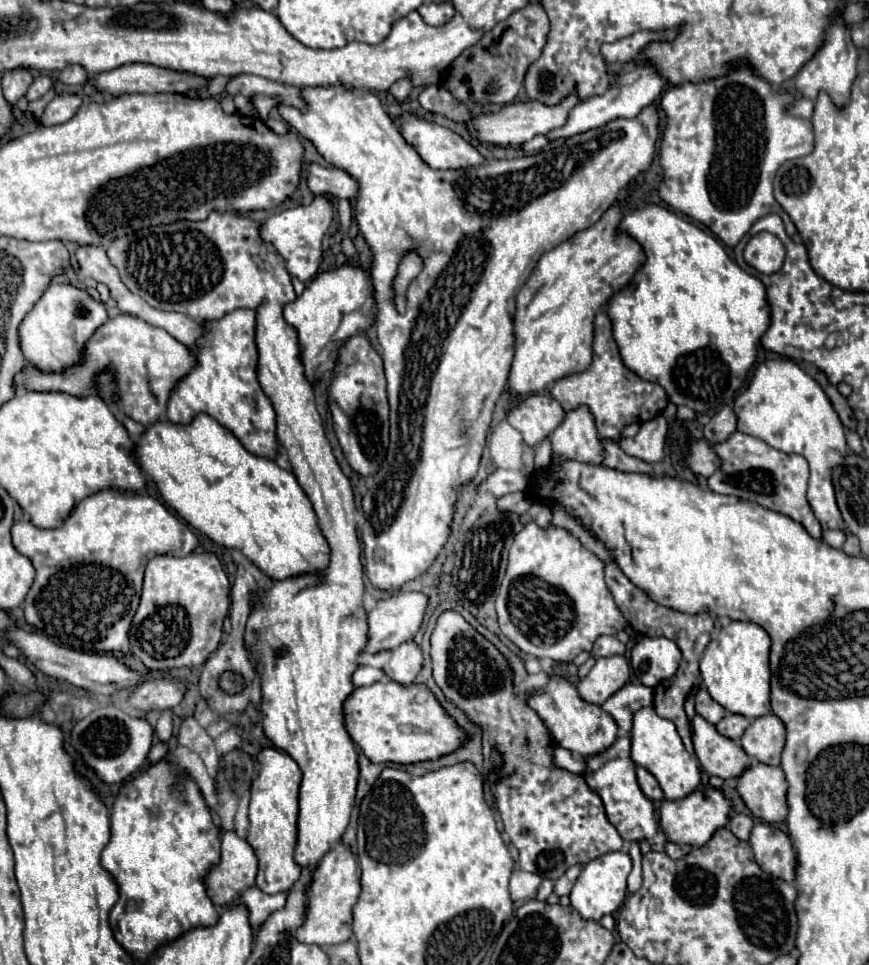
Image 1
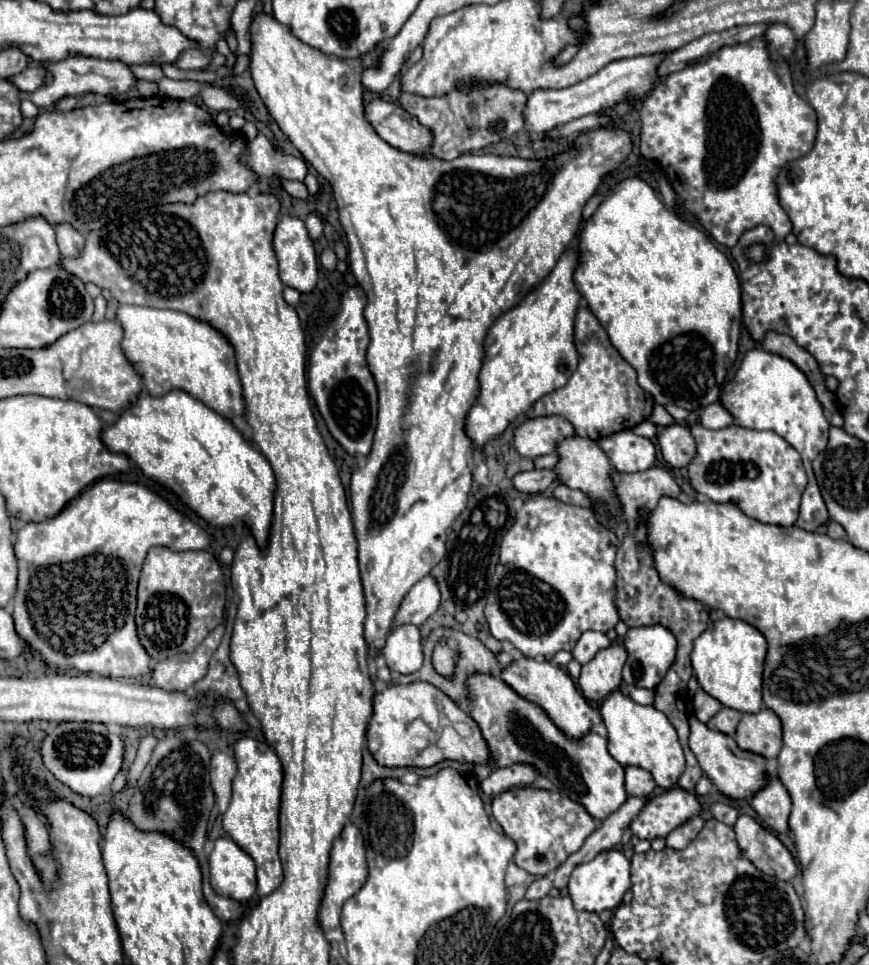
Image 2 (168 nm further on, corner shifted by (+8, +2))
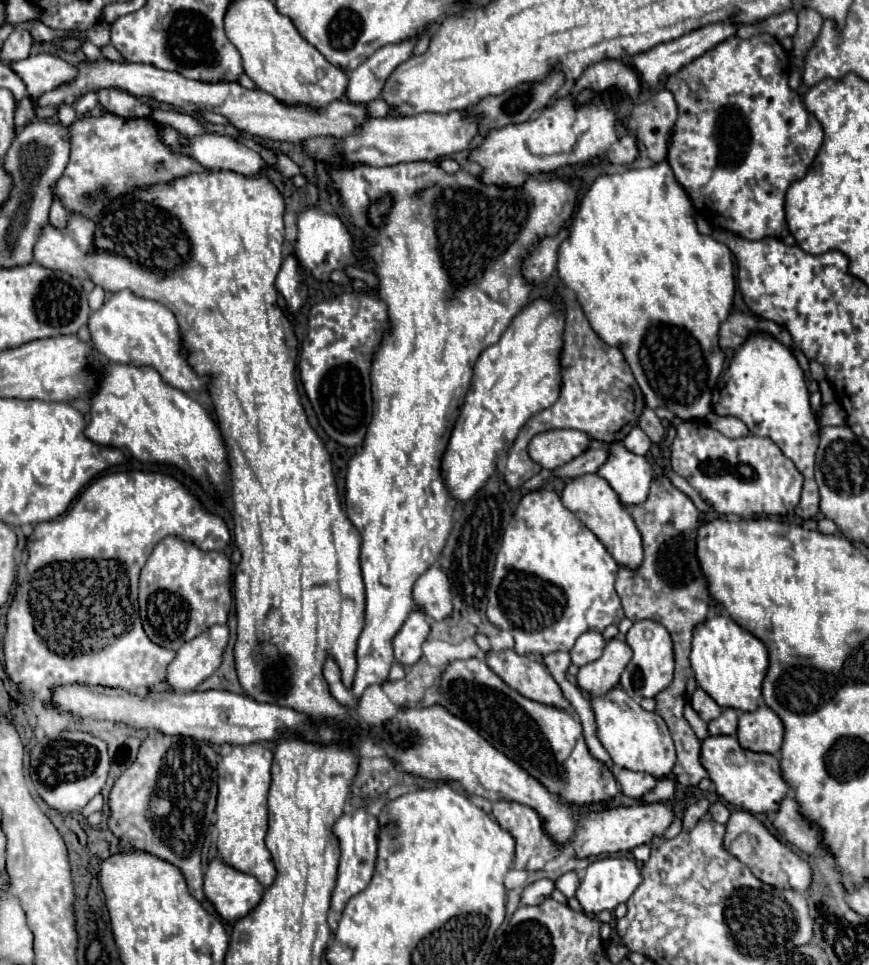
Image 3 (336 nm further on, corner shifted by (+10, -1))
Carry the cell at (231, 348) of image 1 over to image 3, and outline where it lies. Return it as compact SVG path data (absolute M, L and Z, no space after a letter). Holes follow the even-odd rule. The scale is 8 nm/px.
M121 290L109 296L109 300L89 316L91 344L111 362L137 364L155 368L161 378L179 390L205 390L207 378L197 376L181 354L181 334L177 320L169 308L141 296L133 296L129 290Z

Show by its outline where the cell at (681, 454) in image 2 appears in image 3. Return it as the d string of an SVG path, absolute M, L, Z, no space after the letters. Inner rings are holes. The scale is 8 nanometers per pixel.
M645 408L637 420L637 426L655 442L655 444L661 444L663 438L665 438L665 428L661 424L661 420L657 418L657 414L651 410L651 408Z

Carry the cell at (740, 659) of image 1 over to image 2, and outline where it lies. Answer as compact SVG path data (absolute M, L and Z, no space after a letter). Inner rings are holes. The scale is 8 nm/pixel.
M725 617L711 623L697 639L691 651L691 663L695 677L705 693L711 693L721 705L731 707L741 713L757 713L763 705L761 701L761 675L763 661L767 653L767 641L759 629L753 625Z

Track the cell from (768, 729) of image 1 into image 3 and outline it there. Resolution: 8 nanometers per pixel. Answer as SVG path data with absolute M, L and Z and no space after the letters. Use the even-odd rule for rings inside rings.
M761 704L755 712L743 712L739 716L737 738L747 750L779 754L783 744L783 724L769 706Z

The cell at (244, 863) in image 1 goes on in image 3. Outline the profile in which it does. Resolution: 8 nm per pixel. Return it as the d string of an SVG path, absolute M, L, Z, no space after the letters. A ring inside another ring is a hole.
M219 858L211 860L205 874L205 898L213 904L217 914L235 922L247 916L263 896L263 886L255 876L229 868Z

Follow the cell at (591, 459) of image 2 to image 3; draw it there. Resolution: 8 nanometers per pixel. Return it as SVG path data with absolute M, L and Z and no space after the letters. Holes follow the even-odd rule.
M585 474L581 478L575 478L569 486L565 486L561 500L605 544L605 550L613 556L617 566L631 570L637 570L641 566L643 562L641 534L627 508L619 502L617 494L603 478L599 478L597 474Z

